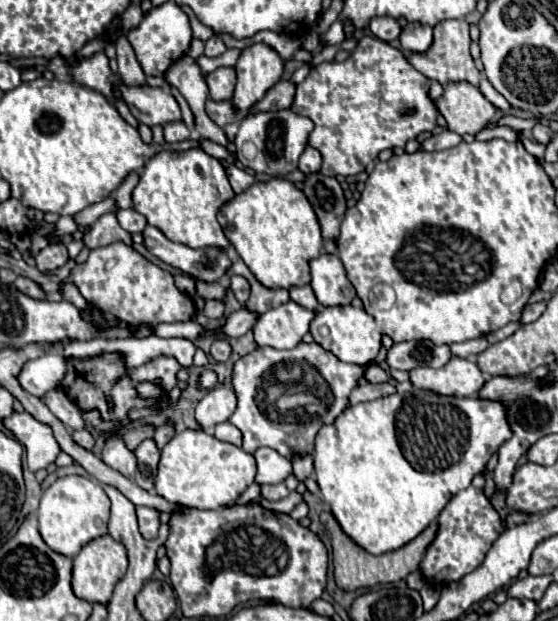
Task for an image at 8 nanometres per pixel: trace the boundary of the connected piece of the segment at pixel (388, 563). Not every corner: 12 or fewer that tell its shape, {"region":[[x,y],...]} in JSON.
{"region":[[335,518],[335,582],[343,590],[397,582],[419,570],[437,536],[433,522],[399,550],[373,556]]}

